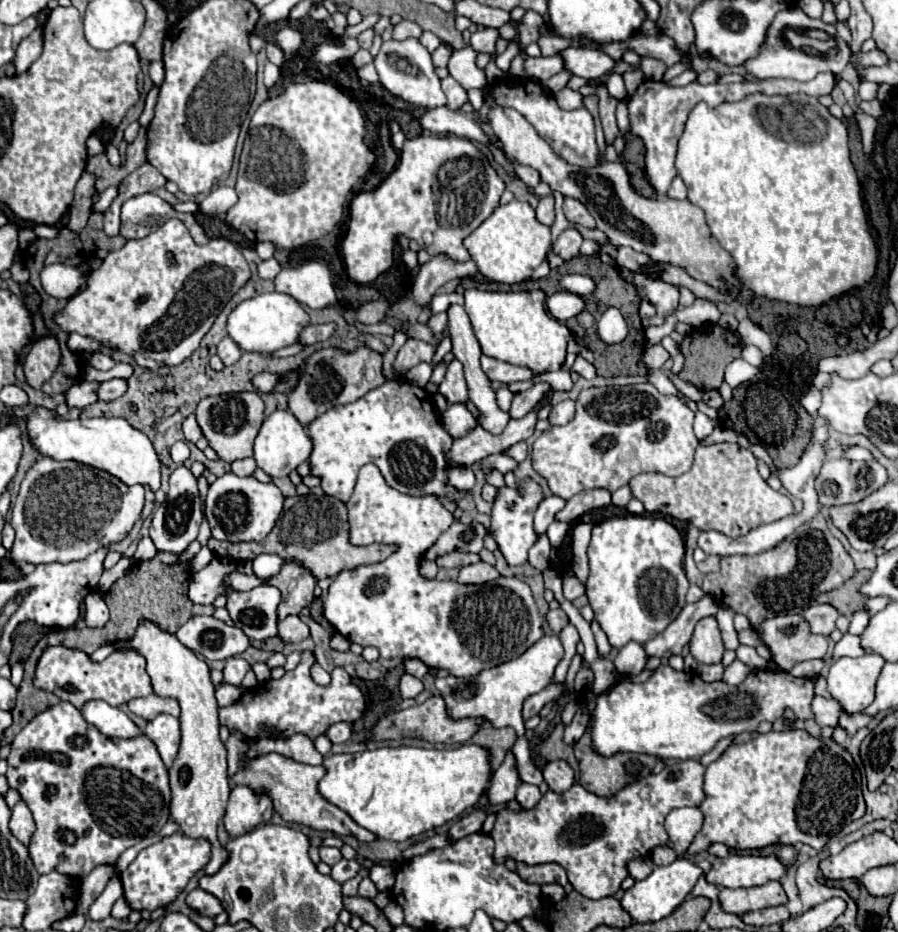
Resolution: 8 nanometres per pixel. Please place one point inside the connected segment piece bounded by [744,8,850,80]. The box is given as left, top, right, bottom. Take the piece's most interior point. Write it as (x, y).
(778, 59)

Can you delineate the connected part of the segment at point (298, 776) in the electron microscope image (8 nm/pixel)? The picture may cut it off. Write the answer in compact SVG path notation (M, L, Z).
M266 754L256 760L248 760L238 774L234 776L236 784L246 784L256 792L268 792L274 800L274 808L286 822L298 822L314 830L322 832L334 832L338 836L350 834L358 838L360 842L374 842L376 836L368 832L366 828L358 826L344 810L338 806L330 804L320 792L318 792L318 782L326 776L324 766L308 766L308 764L298 764L290 758L284 758L280 754Z

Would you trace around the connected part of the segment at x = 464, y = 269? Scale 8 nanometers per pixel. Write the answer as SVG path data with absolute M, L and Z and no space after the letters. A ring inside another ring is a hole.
M436 256L418 270L418 276L412 286L414 302L418 306L430 308L430 300L440 286L444 286L452 278L474 278L476 274L478 268L472 260L464 264L454 264L452 260L446 260L446 256Z

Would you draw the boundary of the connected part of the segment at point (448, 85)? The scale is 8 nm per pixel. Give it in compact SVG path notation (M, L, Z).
M448 76L448 78L442 80L442 90L444 90L444 94L448 98L448 106L452 110L460 110L466 104L466 100L468 100L466 90L452 76Z

